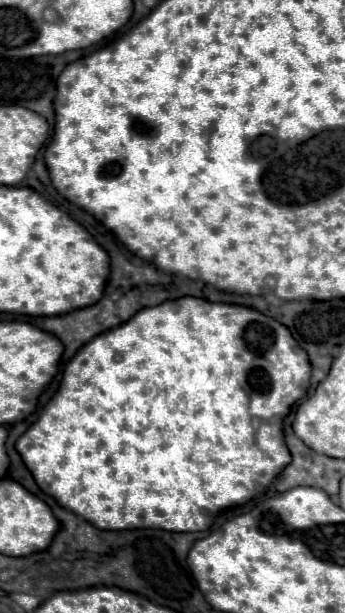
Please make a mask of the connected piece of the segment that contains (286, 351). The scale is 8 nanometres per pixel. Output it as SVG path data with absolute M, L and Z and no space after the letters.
M180 297L174 301L164 301L156 307L140 309L130 321L108 329L82 345L66 365L58 393L43 407L38 420L16 441L16 451L22 455L22 461L44 493L100 530L157 528L164 531L206 531L222 509L260 497L278 477L278 473L290 463L290 451L282 437L282 419L290 413L292 403L306 395L308 381L310 363L306 351L276 319L244 305Z

